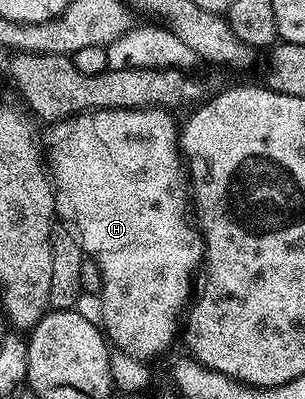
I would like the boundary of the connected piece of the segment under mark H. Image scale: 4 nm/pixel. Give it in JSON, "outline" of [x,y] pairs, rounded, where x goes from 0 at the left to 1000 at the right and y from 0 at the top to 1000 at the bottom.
{"outline":[[[351,271],[321,281],[266,281],[259,291],[236,291],[226,301],[167,313],[164,439],[184,474],[184,539],[200,554],[233,564],[262,604],[266,622],[298,649],[305,642],[318,667],[328,669],[328,692],[341,699],[341,812],[334,810],[334,822],[351,850],[384,875],[469,907],[485,907],[495,892],[544,880],[561,867],[564,850],[574,842],[580,850],[584,794],[636,727],[623,702],[630,679],[659,669],[669,642],[666,599],[646,564],[623,549],[623,461],[610,449],[610,426],[597,414],[597,393],[584,373],[584,311],[564,303],[564,291],[561,278],[534,271]]]}

